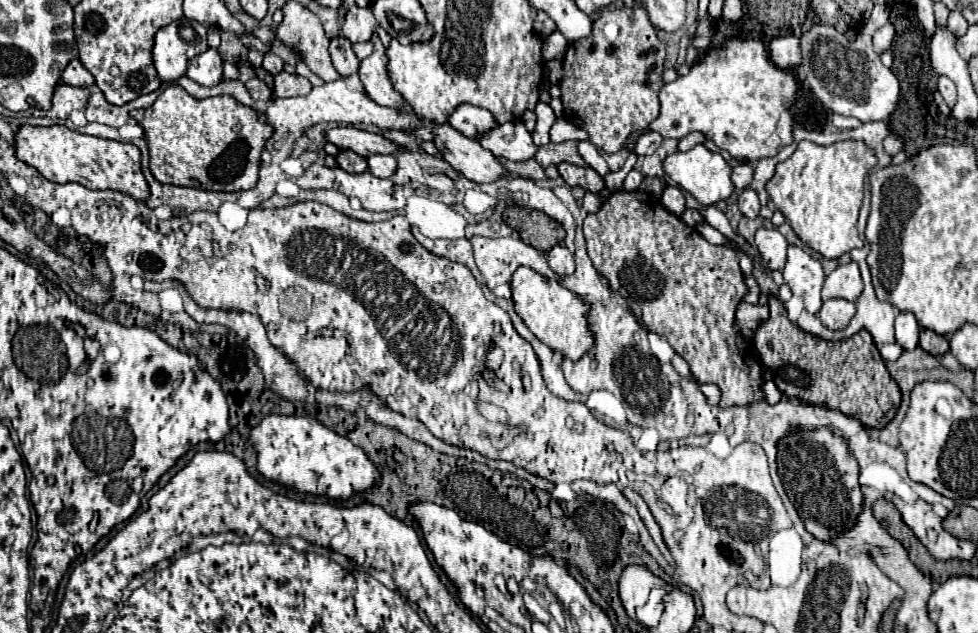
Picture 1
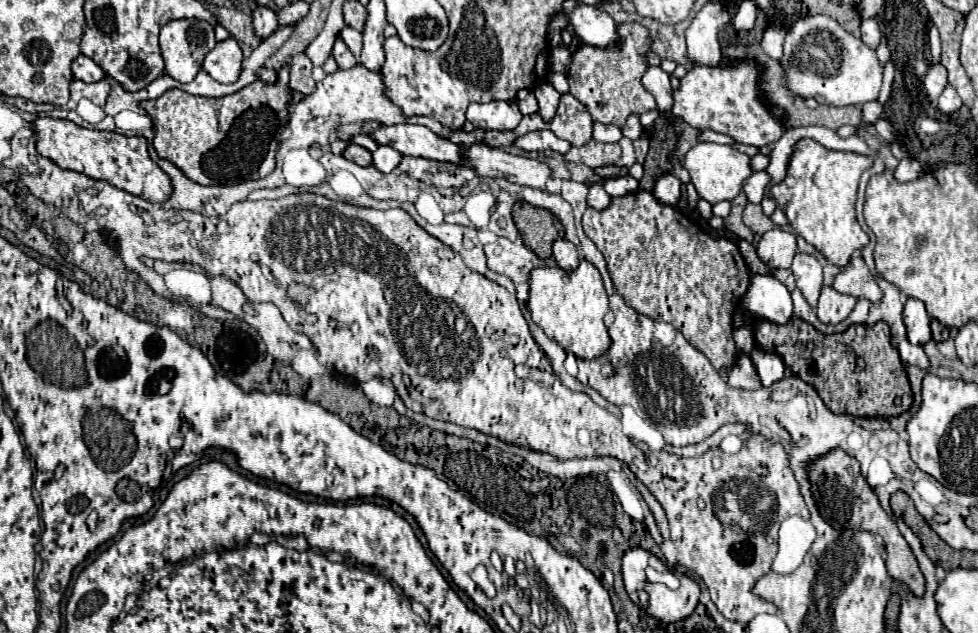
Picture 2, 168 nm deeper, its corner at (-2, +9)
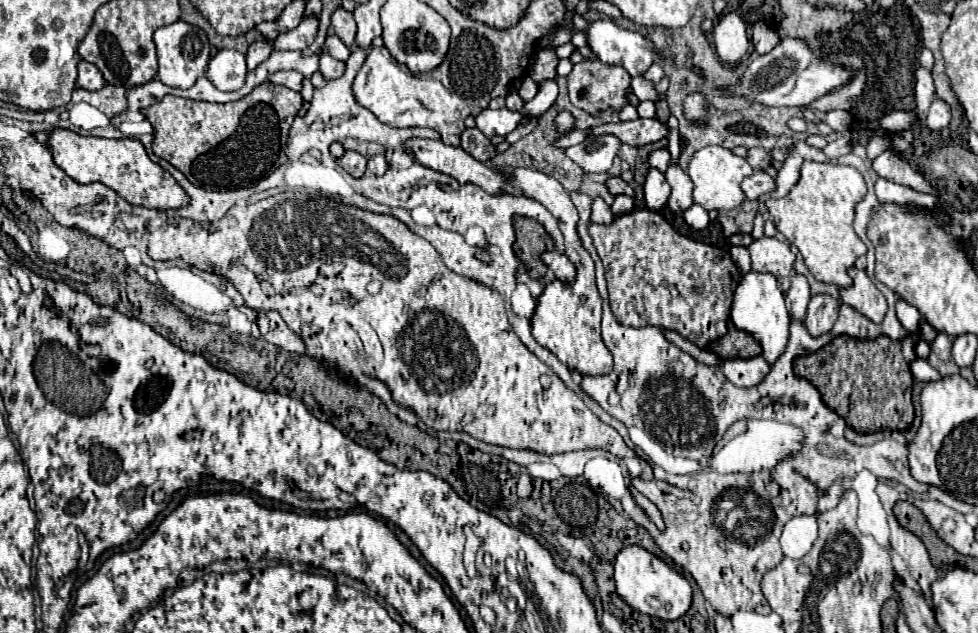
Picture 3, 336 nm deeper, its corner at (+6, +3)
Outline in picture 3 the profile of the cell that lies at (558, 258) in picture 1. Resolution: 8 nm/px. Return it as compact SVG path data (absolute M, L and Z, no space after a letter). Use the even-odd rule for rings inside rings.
M552 250L552 252L544 252L544 254L542 254L542 260L544 260L544 264L546 264L548 268L554 270L554 274L556 274L558 280L568 282L568 284L574 282L576 268L574 268L574 264L568 260L566 254L560 254L560 252Z

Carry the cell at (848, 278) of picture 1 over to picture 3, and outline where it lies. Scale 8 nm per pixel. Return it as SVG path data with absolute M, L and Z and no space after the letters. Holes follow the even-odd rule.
M850 268L850 278L854 280L852 286L840 288L840 300L852 308L856 308L860 314L870 318L872 322L882 322L886 314L886 300L880 294L880 290L874 286L874 282L866 276L864 270Z

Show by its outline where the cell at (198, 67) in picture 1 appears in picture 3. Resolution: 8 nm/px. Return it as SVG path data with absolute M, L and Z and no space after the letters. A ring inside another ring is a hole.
M222 48L216 52L216 56L210 58L206 78L222 92L240 90L244 86L246 78L246 60L244 54L232 48Z

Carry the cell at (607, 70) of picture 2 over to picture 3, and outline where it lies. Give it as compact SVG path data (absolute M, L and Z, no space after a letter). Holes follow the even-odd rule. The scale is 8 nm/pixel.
M584 58L582 62L574 64L572 72L568 74L568 94L570 94L570 102L576 108L592 116L602 110L620 112L626 104L632 104L632 106L640 104L640 100L630 90L630 74L624 68L604 66L600 60L590 60L590 58Z

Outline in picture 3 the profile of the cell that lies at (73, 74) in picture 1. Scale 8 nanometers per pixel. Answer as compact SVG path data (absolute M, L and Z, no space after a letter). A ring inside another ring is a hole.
M80 60L76 84L78 84L80 88L84 88L84 90L100 90L106 82L104 82L100 70L98 70L94 64L90 64L90 62L86 62L86 60Z

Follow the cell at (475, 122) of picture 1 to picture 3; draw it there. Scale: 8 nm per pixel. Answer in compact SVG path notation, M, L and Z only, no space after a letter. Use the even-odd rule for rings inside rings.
M484 108L478 116L476 116L476 128L486 136L506 136L508 132L512 132L516 128L516 120L518 120L518 112L510 112L508 108L500 108L500 110L492 110L492 108Z

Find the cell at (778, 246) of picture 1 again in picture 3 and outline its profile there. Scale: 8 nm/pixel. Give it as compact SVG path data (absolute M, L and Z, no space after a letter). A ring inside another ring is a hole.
M764 236L760 240L754 240L748 246L748 250L754 272L768 272L774 274L776 278L786 278L788 274L792 274L794 254L788 242Z

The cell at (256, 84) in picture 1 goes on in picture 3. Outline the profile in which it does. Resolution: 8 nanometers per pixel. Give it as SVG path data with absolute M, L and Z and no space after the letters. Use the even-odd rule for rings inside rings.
M280 70L280 72L274 72L270 76L270 82L286 86L286 88L298 92L302 88L302 74L296 72L296 70Z

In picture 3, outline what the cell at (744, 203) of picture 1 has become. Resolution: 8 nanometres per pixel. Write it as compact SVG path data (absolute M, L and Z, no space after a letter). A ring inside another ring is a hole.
M754 172L752 176L744 178L744 182L742 182L742 190L744 190L748 200L756 200L758 196L762 196L766 192L772 192L774 186L776 186L774 180L764 172Z

